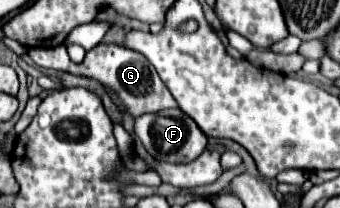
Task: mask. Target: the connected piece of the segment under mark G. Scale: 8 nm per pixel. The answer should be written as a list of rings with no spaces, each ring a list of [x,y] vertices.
[[[60,44],[56,48],[28,48],[28,56],[32,58],[32,62],[36,62],[42,68],[62,70],[62,72],[70,72],[76,76],[88,76],[88,78],[98,80],[100,84],[110,86],[118,94],[118,98],[124,102],[124,106],[130,110],[132,116],[142,116],[146,112],[160,112],[160,110],[178,106],[176,100],[172,98],[170,90],[166,88],[166,84],[156,74],[154,66],[142,54],[138,54],[126,46],[98,44],[96,48],[86,52],[84,62],[80,62],[80,64],[70,60],[64,44]]]

